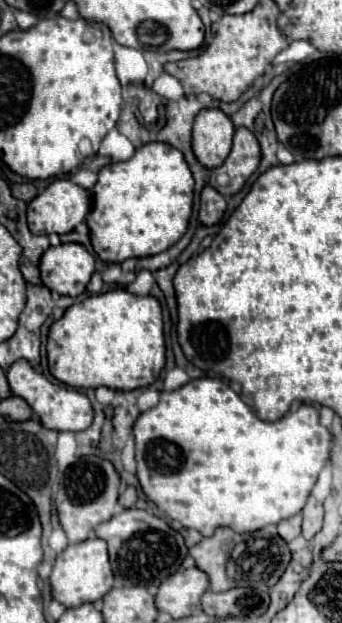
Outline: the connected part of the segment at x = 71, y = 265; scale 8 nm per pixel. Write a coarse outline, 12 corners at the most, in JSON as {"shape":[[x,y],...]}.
{"shape":[[82,244],[42,254],[40,278],[52,292],[78,296],[94,264]]}

